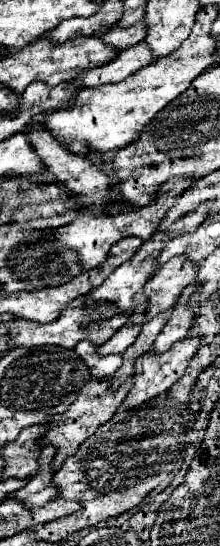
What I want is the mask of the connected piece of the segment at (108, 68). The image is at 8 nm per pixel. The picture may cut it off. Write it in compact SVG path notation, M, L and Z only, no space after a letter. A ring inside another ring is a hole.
M139 41L137 45L119 51L117 57L111 59L111 63L105 63L103 67L93 67L91 71L83 71L83 75L77 75L71 83L75 83L75 87L79 87L79 89L95 87L95 85L103 85L103 83L117 83L153 61L155 59L149 53L147 45L143 41Z

